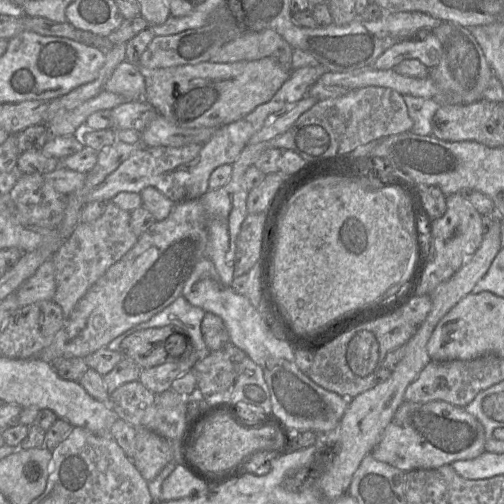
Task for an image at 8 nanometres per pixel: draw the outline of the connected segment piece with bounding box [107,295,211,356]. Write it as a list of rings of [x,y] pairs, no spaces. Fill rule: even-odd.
[[[181,295],[150,320],[134,326],[113,339],[107,345],[107,348],[112,351],[118,351],[122,341],[136,331],[175,325],[188,332],[192,339],[194,353],[202,353],[204,356],[208,352],[211,352],[207,348],[201,331],[201,322],[205,313],[202,308],[190,304],[187,299]]]

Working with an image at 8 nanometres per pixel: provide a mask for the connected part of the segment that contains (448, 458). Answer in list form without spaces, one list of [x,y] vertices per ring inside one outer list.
[[[404,401],[373,449],[378,461],[388,463],[405,472],[416,469],[434,469],[457,460],[478,457],[485,451],[483,425],[463,407],[444,401],[415,403]]]

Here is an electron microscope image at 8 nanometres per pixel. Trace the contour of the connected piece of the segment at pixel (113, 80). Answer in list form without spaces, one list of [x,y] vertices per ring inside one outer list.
[[[120,63],[105,84],[105,90],[124,96],[128,102],[143,100],[145,77],[138,64]]]

